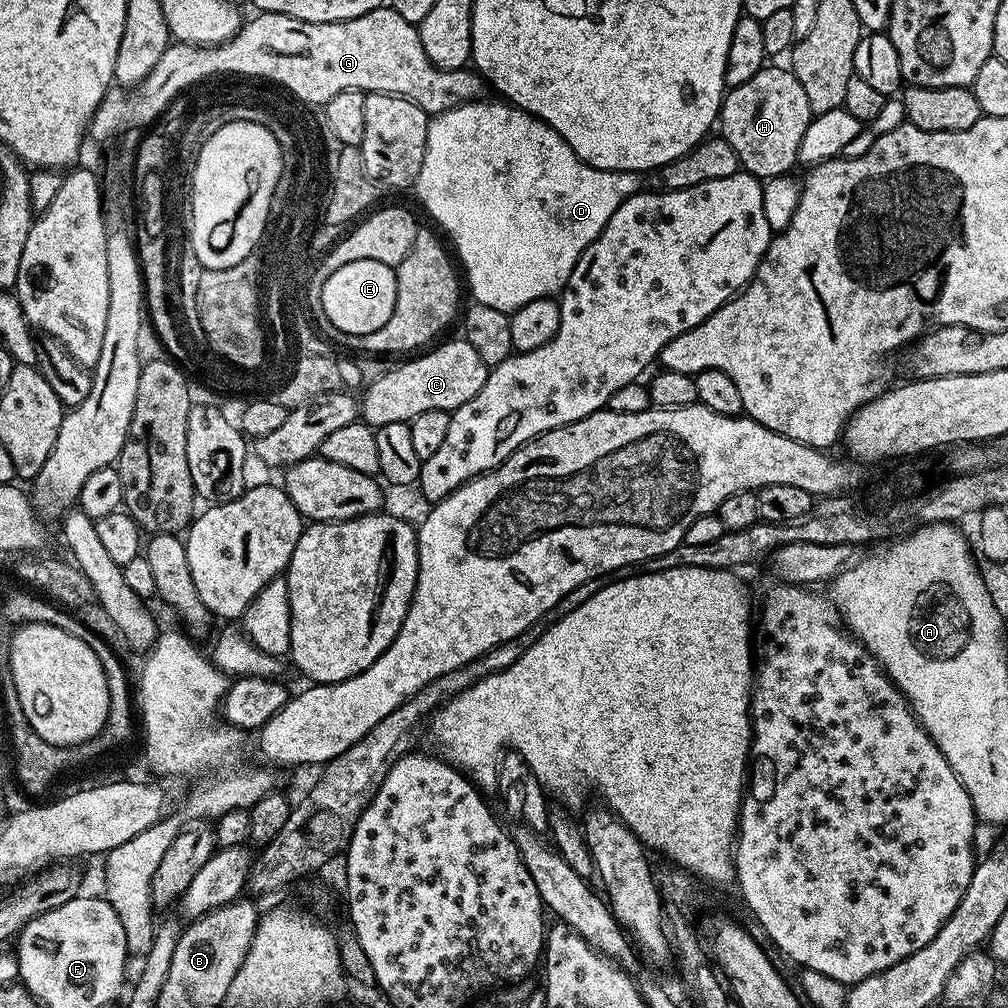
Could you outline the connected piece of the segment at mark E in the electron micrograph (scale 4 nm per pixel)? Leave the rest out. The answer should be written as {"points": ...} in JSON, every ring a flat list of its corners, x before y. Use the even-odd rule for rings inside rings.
{"points":[[363,260,338,266,322,286,322,307,330,322,347,336,374,334,394,314,396,301,396,269,391,264]]}

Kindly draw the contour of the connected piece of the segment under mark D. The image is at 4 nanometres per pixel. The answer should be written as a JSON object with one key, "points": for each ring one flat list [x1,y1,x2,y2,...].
{"points":[[473,102,470,104,459,104,456,108,451,108,450,110,446,110,445,112,437,112,435,115,429,119,428,122,428,133,426,134,426,154,422,158,422,170,418,175,416,175,416,183,414,185,414,191,416,191,416,196,418,199,424,203,424,208,429,212,430,215,433,216,434,219,437,220,438,223,441,224,442,227,448,231,448,236,452,239,451,247,454,249,456,247,455,255,458,257,460,255,459,263,462,265,464,263,464,268,468,271,468,280,466,276,466,288,472,291,471,299,475,301,475,303,481,304,482,306,494,306,494,310,502,310,506,313,514,313,519,310,522,306,526,306,526,302,534,302,538,298,546,298,547,296,555,297,557,294,563,293,564,285,567,284,568,279,570,278,570,274,574,270,574,266,578,262,578,258,582,258,582,254,588,249,589,246,593,244,598,238,598,234,602,234,602,230,606,226,606,222,610,222,610,218,614,218,614,210,618,210,618,206,622,206,622,202,626,202,626,198,630,198,631,196,635,196,637,192,641,191,642,184,640,184,640,180,642,180,641,173,638,172,619,172,618,170,598,170,594,166,590,166,586,162,582,162,578,158,578,154,574,154,574,150,569,146,560,137,559,134,555,132,548,124,544,124,538,117,532,116,528,112,524,112,521,108,515,107,507,102,499,102,500,104,484,104,485,102]]}

